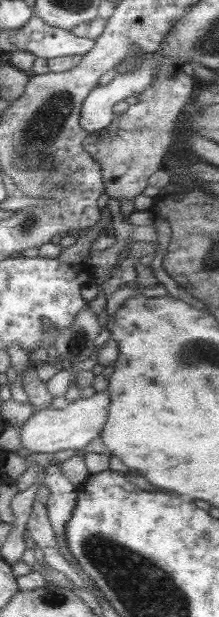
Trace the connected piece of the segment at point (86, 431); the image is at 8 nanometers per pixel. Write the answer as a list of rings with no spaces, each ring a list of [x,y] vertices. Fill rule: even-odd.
[[[96,392],[89,398],[71,401],[61,410],[43,409],[34,411],[19,429],[19,442],[31,455],[39,452],[59,452],[59,450],[79,450],[85,448],[97,437],[106,419],[109,407],[107,392]]]

